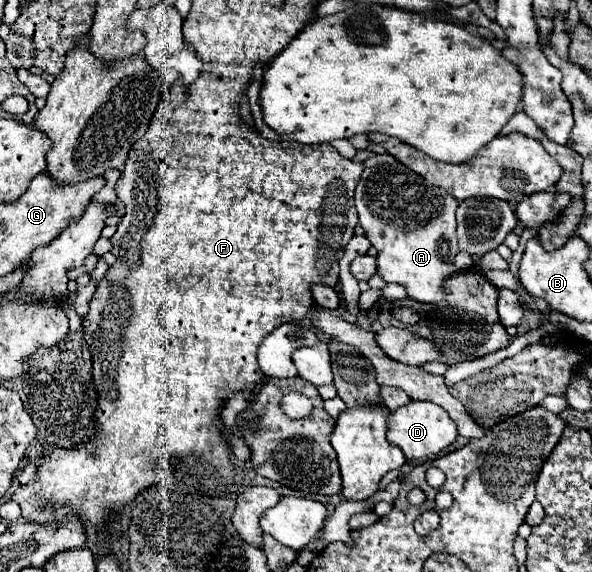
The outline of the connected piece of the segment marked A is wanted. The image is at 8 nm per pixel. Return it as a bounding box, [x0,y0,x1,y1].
[355,153,459,303]

